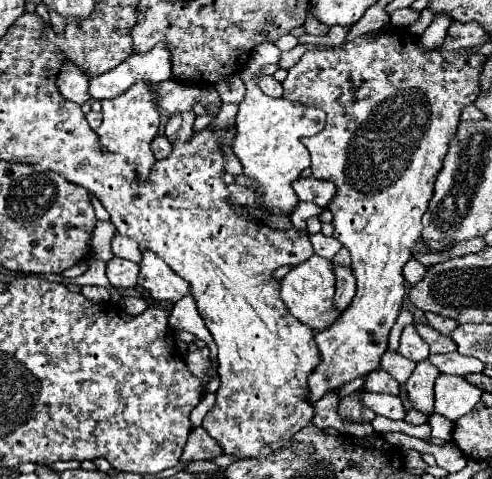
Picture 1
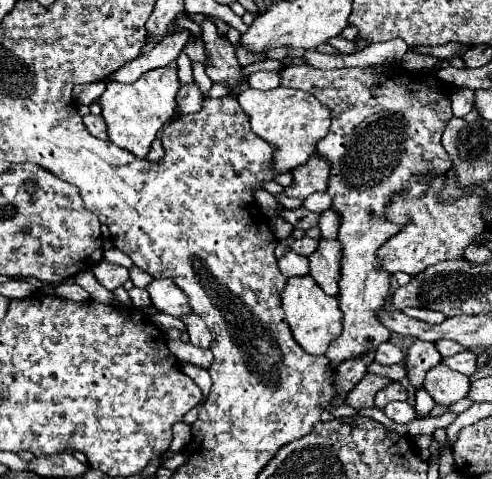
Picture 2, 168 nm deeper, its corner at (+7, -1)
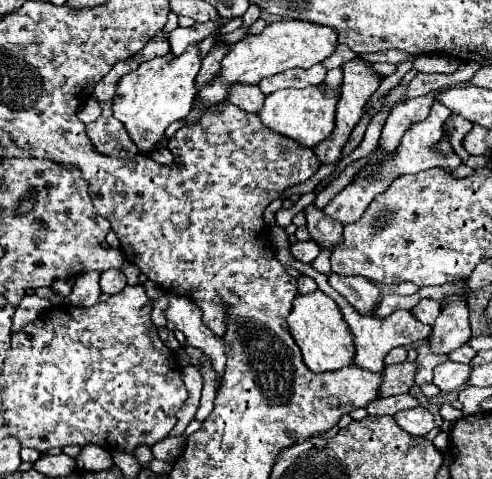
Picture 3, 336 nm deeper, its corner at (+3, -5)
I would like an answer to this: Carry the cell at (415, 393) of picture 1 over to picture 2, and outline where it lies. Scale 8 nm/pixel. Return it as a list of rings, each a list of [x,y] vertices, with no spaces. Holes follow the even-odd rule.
[[[414,341],[412,347],[408,349],[408,355],[404,359],[404,369],[406,369],[406,377],[410,381],[410,385],[414,389],[422,389],[424,377],[426,373],[438,365],[442,359],[442,355],[436,351],[434,343],[428,341]]]

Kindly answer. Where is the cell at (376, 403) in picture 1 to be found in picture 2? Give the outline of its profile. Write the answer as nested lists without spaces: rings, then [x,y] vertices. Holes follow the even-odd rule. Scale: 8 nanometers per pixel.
[[[390,401],[382,411],[396,423],[410,423],[412,419],[416,419],[414,407],[408,405],[406,401]]]

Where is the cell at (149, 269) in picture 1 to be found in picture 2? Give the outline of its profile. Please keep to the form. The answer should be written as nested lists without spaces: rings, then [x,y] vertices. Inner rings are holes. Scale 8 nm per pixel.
[[[164,277],[152,279],[152,283],[148,283],[146,291],[150,293],[152,305],[158,311],[174,315],[174,317],[190,313],[188,297],[184,295],[184,291],[176,283],[172,283],[172,279],[164,279]]]

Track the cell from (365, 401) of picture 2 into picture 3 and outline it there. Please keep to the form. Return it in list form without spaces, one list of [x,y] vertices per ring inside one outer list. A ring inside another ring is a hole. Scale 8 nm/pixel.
[[[404,361],[404,363],[398,363],[398,365],[384,367],[384,383],[380,387],[380,397],[408,393],[410,387],[414,385],[416,369],[418,369],[416,361],[414,363]]]

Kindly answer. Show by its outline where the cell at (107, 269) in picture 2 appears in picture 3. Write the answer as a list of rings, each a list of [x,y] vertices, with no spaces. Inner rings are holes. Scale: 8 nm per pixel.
[[[120,269],[102,271],[102,275],[100,275],[102,293],[114,295],[114,293],[120,293],[124,287],[126,287],[126,277],[124,277],[124,273]]]

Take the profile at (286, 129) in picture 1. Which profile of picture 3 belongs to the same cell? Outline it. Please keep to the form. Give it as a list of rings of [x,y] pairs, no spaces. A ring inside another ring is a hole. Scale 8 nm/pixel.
[[[332,69],[332,71],[328,71],[326,81],[318,87],[282,89],[282,91],[276,91],[276,93],[268,95],[264,107],[258,115],[260,115],[262,123],[268,125],[270,129],[274,129],[282,135],[288,135],[288,137],[296,139],[298,143],[302,143],[306,147],[316,147],[334,129],[334,111],[336,111],[338,97],[328,97],[326,91],[328,89],[338,89],[338,93],[340,93],[340,87],[342,87],[342,69]]]

